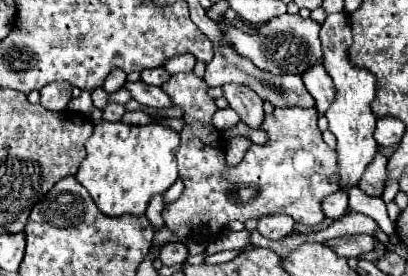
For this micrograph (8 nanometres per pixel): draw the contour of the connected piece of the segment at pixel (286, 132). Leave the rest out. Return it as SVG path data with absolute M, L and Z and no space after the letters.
M177 73L161 89L167 91L173 107L183 111L185 123L177 149L179 177L185 189L177 201L163 209L165 225L173 235L185 239L203 229L203 235L213 237L231 221L277 213L285 213L303 225L317 225L325 219L321 199L335 193L335 151L321 137L315 109L289 107L265 115L263 131L271 135L271 141L267 147L249 147L243 161L231 167L225 163L223 135L213 125L217 105L207 95L209 85L195 73Z

